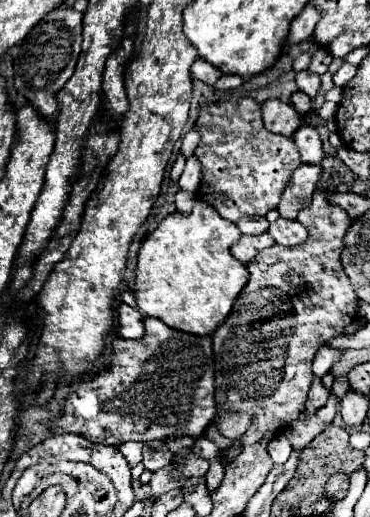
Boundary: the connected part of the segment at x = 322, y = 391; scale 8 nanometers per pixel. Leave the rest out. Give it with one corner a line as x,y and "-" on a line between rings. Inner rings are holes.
313,377
311,389
309,389
309,397
307,397
307,405
305,405
305,413
317,411
321,405
325,405
327,397
329,397
329,391
325,389
321,377

